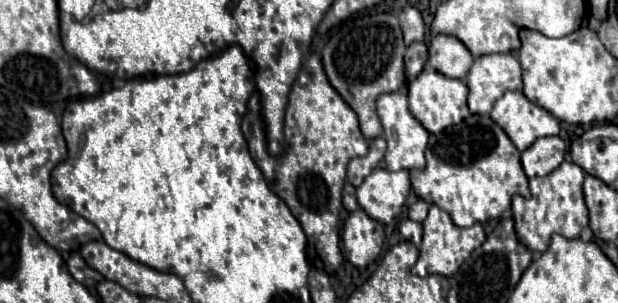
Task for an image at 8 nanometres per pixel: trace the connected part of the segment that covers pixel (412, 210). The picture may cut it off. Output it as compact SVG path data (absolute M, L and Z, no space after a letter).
M417 200L415 204L409 206L409 218L415 222L423 222L427 218L427 210L429 210L429 204L425 200Z

